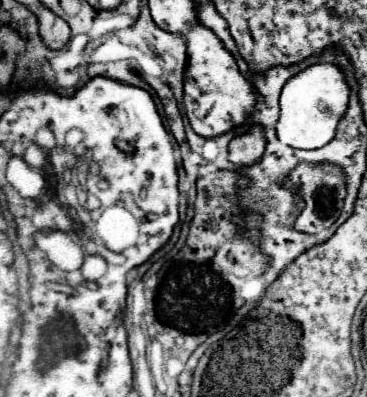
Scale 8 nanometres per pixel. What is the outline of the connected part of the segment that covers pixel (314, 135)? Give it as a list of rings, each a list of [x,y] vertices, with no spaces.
[[[329,63],[311,65],[299,75],[291,77],[283,87],[281,117],[279,117],[279,123],[283,121],[283,130],[281,125],[276,134],[289,147],[319,149],[335,137],[337,123],[343,117],[347,103],[349,103],[349,87],[345,83],[341,69]]]

